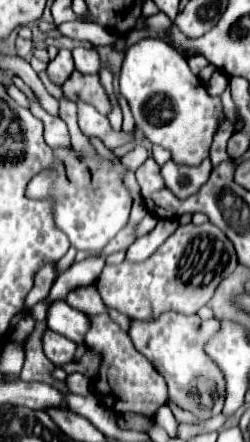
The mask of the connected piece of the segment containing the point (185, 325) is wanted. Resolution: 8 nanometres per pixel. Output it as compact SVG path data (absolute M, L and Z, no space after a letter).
M176 311L162 313L160 319L136 321L130 319L128 335L134 347L150 359L154 369L168 383L168 397L180 409L194 413L198 419L210 419L224 407L226 383L220 367L206 355L204 345L216 333L218 321L202 321L198 315L182 315Z

